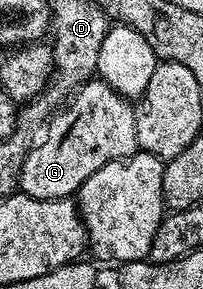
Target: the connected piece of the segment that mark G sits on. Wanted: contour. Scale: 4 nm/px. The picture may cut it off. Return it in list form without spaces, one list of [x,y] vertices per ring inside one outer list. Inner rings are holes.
[[[94,77],[83,83],[46,124],[44,134],[35,142],[20,169],[18,185],[21,194],[33,199],[68,199],[77,196],[84,181],[96,169],[108,165],[108,161],[134,155],[138,150],[131,100]]]

